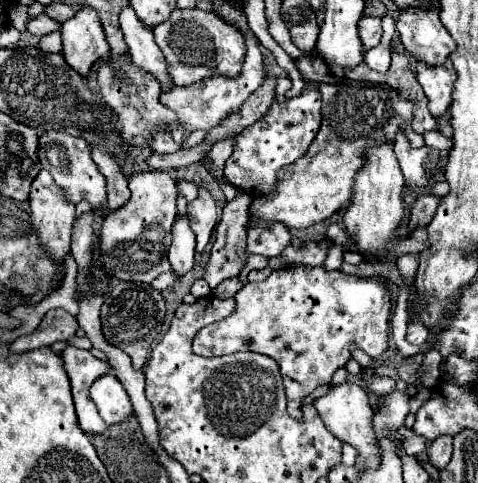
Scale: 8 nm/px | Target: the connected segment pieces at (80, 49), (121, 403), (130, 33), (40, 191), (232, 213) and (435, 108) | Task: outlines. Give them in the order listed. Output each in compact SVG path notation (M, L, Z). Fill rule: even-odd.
M79 8L73 18L61 24L63 56L81 76L87 76L97 60L109 54L109 44L95 8Z
M107 374L107 376L99 378L99 382L93 382L91 398L97 404L97 410L107 426L121 424L121 422L129 420L133 414L129 396L113 374Z
M125 4L121 8L119 26L121 26L125 42L129 46L131 60L145 72L155 74L157 80L161 82L163 90L173 86L173 82L169 82L169 74L165 74L165 58L153 40L153 30L149 30L149 26L145 26L139 20L139 16L135 14L131 4Z
M41 170L37 174L37 178L31 184L31 194L29 194L29 204L31 204L31 222L33 228L39 230L39 240L41 244L53 252L53 258L63 262L67 250L69 250L69 242L71 242L71 226L73 226L73 218L75 218L75 204L71 204L65 196L65 190L59 188L51 174L47 170Z
M239 192L239 196L231 202L225 204L221 220L215 228L215 244L211 248L211 258L205 270L205 280L209 282L211 290L215 290L217 284L221 284L227 278L237 278L241 274L241 270L247 266L247 260L251 258L249 250L247 250L247 224L249 224L249 204L251 198L245 192Z
M417 60L415 74L419 84L423 86L423 92L429 100L429 112L433 116L439 116L447 110L451 104L451 92L453 92L453 64L447 60L441 66L427 66L425 62Z

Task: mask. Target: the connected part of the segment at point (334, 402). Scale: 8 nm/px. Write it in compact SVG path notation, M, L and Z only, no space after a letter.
M343 382L339 386L329 386L329 392L325 396L319 396L313 400L313 406L317 408L319 416L323 418L325 426L329 426L331 434L335 434L337 438L341 438L347 444L353 444L359 450L359 458L357 458L357 466L369 466L369 462L373 462L373 454L377 454L377 450L373 450L373 430L369 430L369 422L371 422L371 402L367 392L353 382Z

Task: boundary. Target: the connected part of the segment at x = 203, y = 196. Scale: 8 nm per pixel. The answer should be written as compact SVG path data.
M199 188L199 198L191 204L187 204L187 212L189 212L189 218L191 218L191 228L197 236L197 252L203 254L209 238L211 238L211 232L217 224L217 208L215 208L215 200L213 196Z

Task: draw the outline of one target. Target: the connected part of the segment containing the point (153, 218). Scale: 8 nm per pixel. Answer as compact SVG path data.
M135 172L129 178L131 198L117 210L111 210L103 216L99 230L99 262L109 274L109 278L117 280L133 280L133 282L153 282L159 274L171 270L167 260L167 252L171 246L171 226L177 216L177 182L167 172Z

